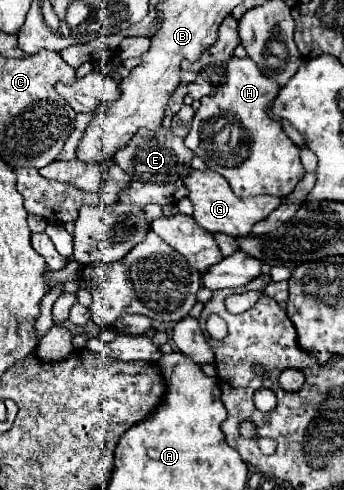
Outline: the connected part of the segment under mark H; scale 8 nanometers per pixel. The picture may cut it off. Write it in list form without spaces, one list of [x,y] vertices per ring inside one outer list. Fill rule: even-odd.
[[[232,56],[224,64],[222,82],[214,86],[214,90],[212,90],[210,96],[204,96],[200,100],[200,108],[196,110],[194,120],[192,120],[192,128],[190,128],[188,136],[184,138],[184,144],[196,156],[200,156],[210,170],[214,170],[220,176],[224,176],[228,180],[228,184],[232,186],[232,190],[238,196],[272,194],[272,196],[284,198],[284,196],[288,196],[296,188],[296,184],[306,174],[306,170],[302,168],[302,162],[300,162],[300,148],[286,136],[286,132],[282,128],[282,122],[278,122],[278,120],[274,120],[274,118],[268,116],[268,110],[274,104],[278,92],[280,92],[280,86],[272,78],[268,78],[266,74],[262,74],[260,68],[256,66],[256,62],[252,62],[252,58],[248,58],[248,56],[246,58]],[[220,122],[232,122],[232,132],[238,132],[240,134],[236,144],[232,144],[230,140],[226,142],[226,146],[224,144],[220,144],[220,146],[218,144],[212,144],[212,140],[222,132]]]

